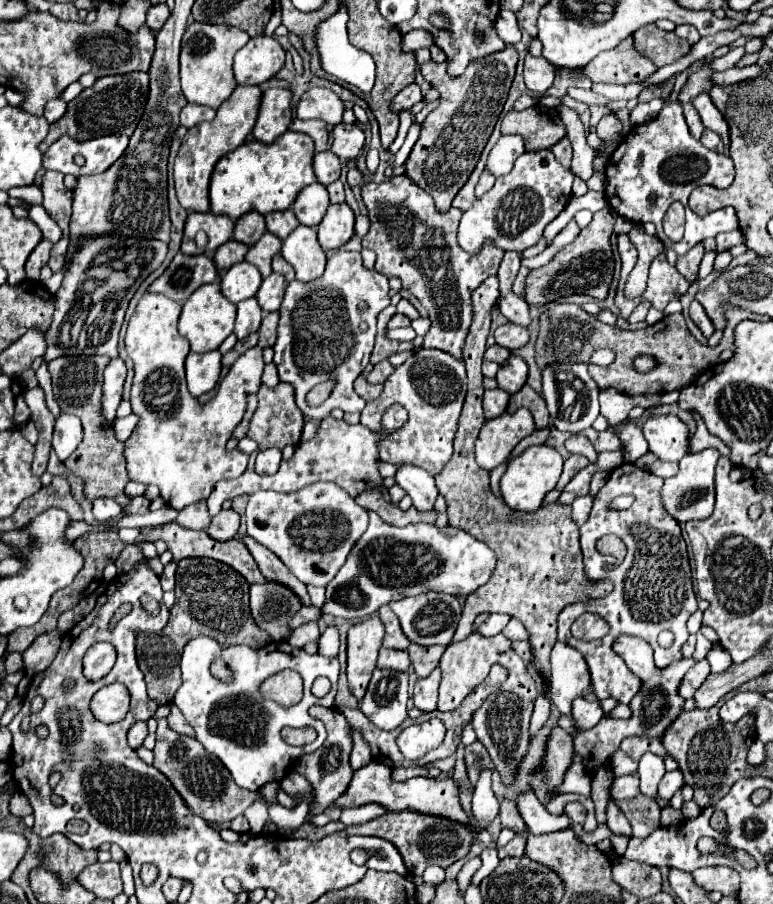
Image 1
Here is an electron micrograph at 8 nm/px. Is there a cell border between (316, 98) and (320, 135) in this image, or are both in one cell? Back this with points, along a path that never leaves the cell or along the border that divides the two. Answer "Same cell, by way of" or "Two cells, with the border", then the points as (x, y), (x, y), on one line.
Two cells, with the border (297, 117), (300, 118), (300, 120), (323, 120), (326, 124), (329, 125)

